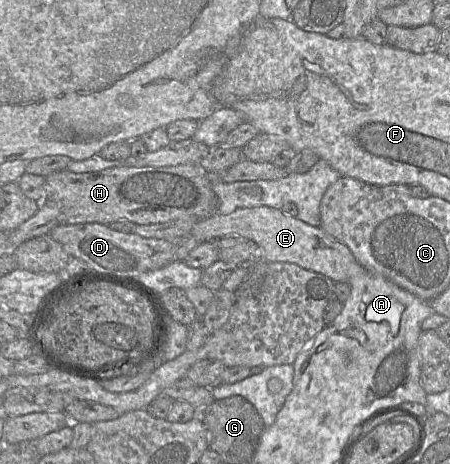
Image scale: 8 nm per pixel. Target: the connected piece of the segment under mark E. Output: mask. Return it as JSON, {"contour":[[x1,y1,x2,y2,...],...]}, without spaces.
{"contour":[[260,206,241,208,228,215,213,214,197,220,190,235,199,242,216,241,227,236,241,236,258,245,265,262,296,264,306,270,320,273,334,282,345,282,362,274,365,268,352,255,349,248,317,226,284,214,281,209]]}

